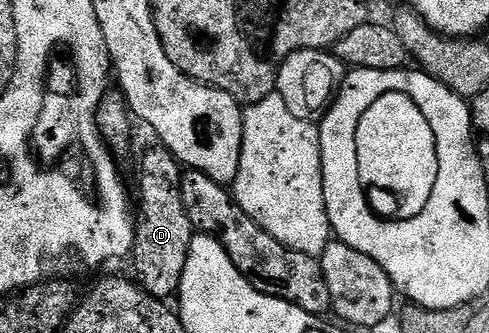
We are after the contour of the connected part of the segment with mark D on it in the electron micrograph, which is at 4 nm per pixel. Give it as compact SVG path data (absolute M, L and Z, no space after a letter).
M164 146L156 147L141 160L141 213L135 216L132 275L147 294L170 298L178 295L195 229L181 197L182 165Z

